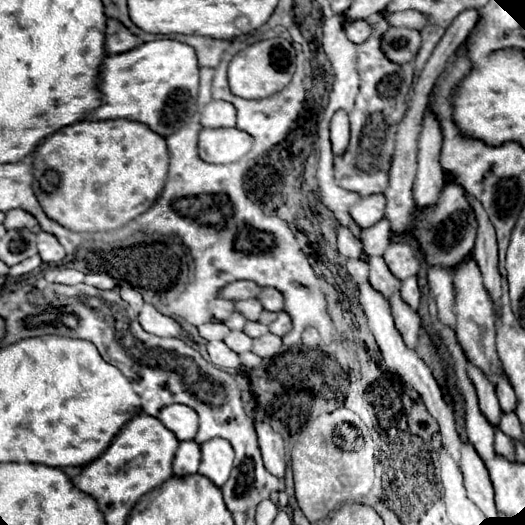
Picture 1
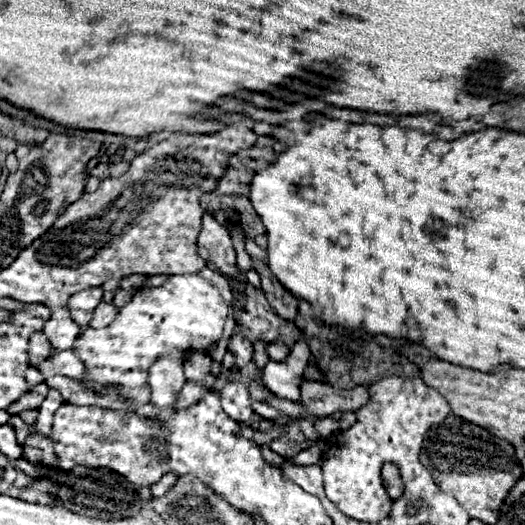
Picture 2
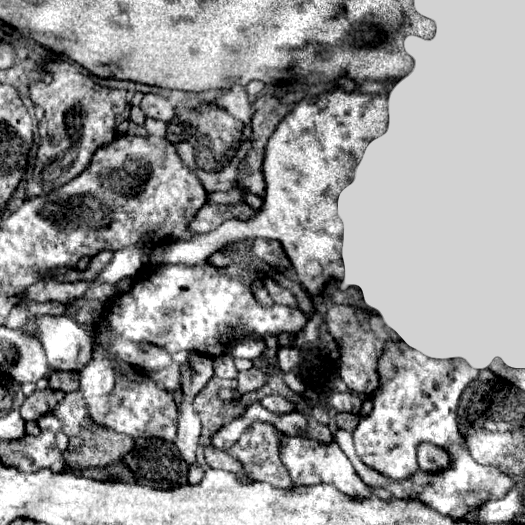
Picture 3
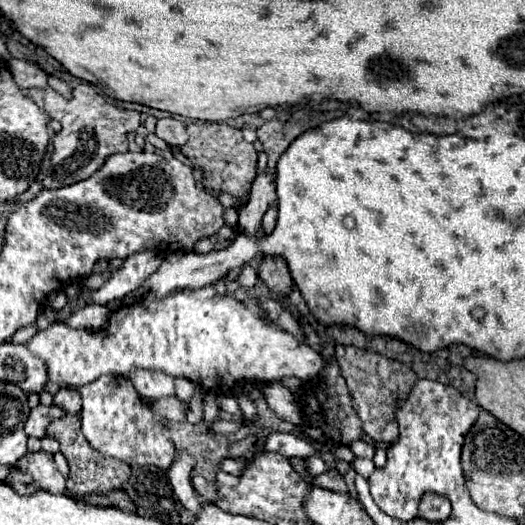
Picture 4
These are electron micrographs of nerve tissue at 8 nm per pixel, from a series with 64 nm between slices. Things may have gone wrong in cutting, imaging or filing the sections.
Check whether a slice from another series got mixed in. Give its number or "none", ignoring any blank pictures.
1

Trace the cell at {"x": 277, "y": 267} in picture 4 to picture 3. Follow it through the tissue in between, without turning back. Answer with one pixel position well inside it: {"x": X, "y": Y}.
{"x": 270, "y": 252}

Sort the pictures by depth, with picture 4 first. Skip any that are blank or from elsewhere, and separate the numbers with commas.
4, 3, 2

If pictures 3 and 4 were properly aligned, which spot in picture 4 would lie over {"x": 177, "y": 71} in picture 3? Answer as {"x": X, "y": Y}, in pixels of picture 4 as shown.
{"x": 185, "y": 103}

